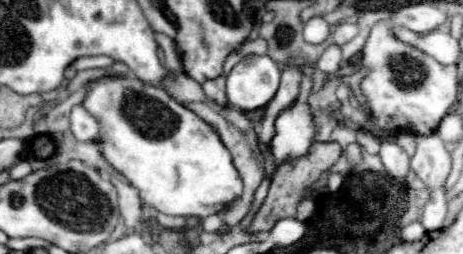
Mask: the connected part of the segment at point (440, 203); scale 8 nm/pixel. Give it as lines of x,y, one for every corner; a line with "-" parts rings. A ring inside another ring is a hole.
435,191
429,201
425,203
423,215
421,215
421,225
427,231
437,231
443,229
443,219
447,215
447,199
443,191

